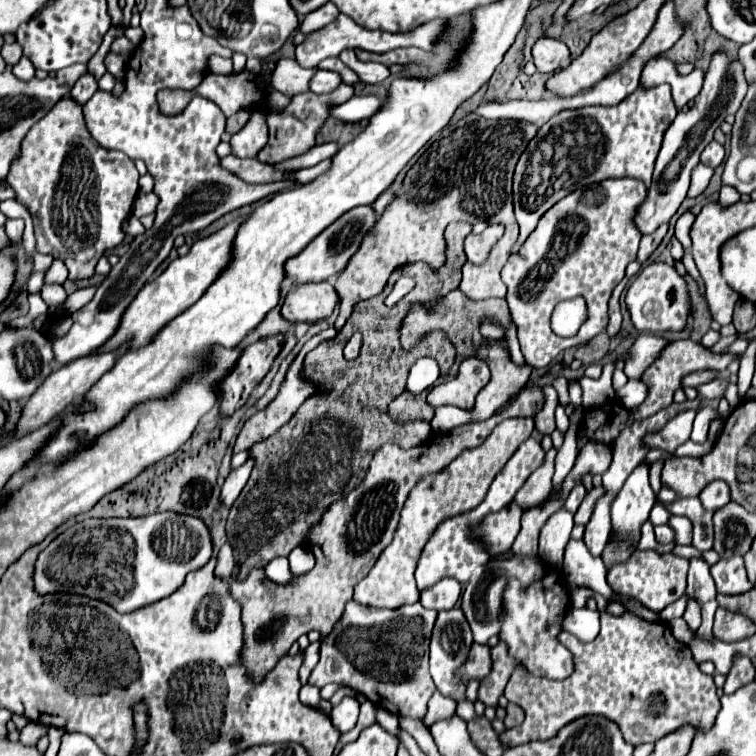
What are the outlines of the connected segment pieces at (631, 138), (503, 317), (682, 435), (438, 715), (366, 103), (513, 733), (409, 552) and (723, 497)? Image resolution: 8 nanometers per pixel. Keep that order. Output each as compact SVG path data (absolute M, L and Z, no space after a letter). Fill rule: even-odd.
M660 84L648 90L638 88L618 106L584 106L582 110L562 110L562 114L550 118L528 142L514 172L514 212L520 224L520 238L512 252L536 228L530 222L538 222L552 204L576 188L624 176L638 178L650 188L664 130L676 118L676 112L670 84Z
M452 290L450 294L438 298L438 302L432 302L430 306L422 306L420 302L414 302L414 306L408 310L408 314L406 314L406 318L402 320L402 326L400 326L402 348L404 350L412 350L430 330L446 332L448 340L454 344L454 348L458 352L456 354L456 364L452 366L446 376L440 376L438 379L438 382L447 382L458 374L460 362L474 354L474 350L476 350L476 336L480 334L478 328L480 328L480 324L484 320L494 320L494 322L498 322L504 328L504 332L508 332L508 328L512 326L512 318L510 318L506 300L504 298L488 298L488 300L474 302L474 300L466 298L460 290Z
M696 410L678 414L664 426L664 430L660 430L658 434L646 436L646 444L650 448L662 448L666 452L674 452L678 446L682 446L684 442L690 440L694 418L696 418Z
M436 692L428 702L428 716L426 716L424 726L430 726L434 720L442 720L452 714L456 714L456 700L446 698L440 692Z
M374 94L352 96L344 104L332 104L330 114L344 122L360 122L360 120L368 120L370 114L374 114L374 110L378 110L378 106L382 106L382 98L378 98Z
M600 612L600 634L592 642L580 642L576 636L562 632L558 634L560 644L564 644L574 654L576 670L570 678L564 682L538 678L532 674L526 674L522 666L516 666L516 670L510 676L510 682L504 690L504 696L510 702L516 702L524 708L526 718L518 728L510 728L504 734L500 734L504 748L526 744L532 740L548 740L552 738L564 724L572 722L574 718L586 716L586 714L600 714L616 724L620 724L622 734L628 742L634 746L640 742L656 742L664 734L680 728L682 724L694 724L698 730L708 730L714 724L714 718L720 710L720 700L716 696L716 684L712 676L698 670L698 664L694 662L694 656L690 654L690 648L682 642L678 642L666 622L648 622L632 612L624 612L622 616L614 616L610 612ZM656 696L664 696L664 706L654 704Z
M508 418L492 430L492 434L486 438L482 446L462 452L444 472L424 478L406 500L392 544L380 554L378 562L368 572L368 576L362 582L358 582L354 590L354 600L374 608L400 608L404 604L418 602L420 592L414 582L414 570L424 544L438 528L438 524L466 510L472 510L486 498L488 488L496 478L496 474L504 468L504 464L518 450L518 446L526 438L530 438L532 430L534 418Z
M714 480L700 492L700 500L708 512L714 512L730 502L730 488L722 480Z

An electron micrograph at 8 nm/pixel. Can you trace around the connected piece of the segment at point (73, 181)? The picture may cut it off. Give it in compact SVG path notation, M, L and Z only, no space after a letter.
M62 98L54 104L54 108L36 122L22 140L20 156L12 162L10 174L6 182L16 192L16 200L26 206L34 220L34 236L38 252L52 254L54 258L62 258L70 270L72 280L86 278L86 272L92 272L96 262L108 248L122 244L124 230L122 224L132 212L132 202L140 190L138 186L138 170L124 152L100 148L90 132L86 130L86 120L82 114L82 106L74 102L74 98Z

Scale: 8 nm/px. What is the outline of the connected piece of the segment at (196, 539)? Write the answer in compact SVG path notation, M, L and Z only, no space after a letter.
M162 512L144 518L86 518L62 532L36 560L34 584L40 594L70 592L90 596L108 602L118 612L132 612L136 608L158 602L176 592L188 572L202 568L212 556L212 544L208 528L194 516L182 516L176 512Z

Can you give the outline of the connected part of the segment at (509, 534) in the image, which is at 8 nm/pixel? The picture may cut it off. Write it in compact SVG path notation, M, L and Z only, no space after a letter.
M512 502L510 508L504 508L498 514L490 514L484 520L484 524L478 532L482 532L482 536L490 544L488 546L490 556L510 550L510 546L520 530L520 516L522 516L522 510Z

